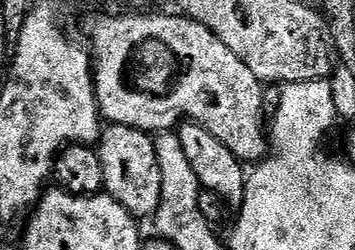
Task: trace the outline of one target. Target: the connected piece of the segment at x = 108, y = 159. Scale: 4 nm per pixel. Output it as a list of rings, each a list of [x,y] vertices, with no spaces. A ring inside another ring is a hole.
[[[106,123],[101,129],[101,138],[95,145],[99,162],[103,166],[104,191],[119,206],[123,206],[134,218],[153,218],[159,210],[160,170],[156,160],[154,137],[148,132],[123,126],[122,124]]]

